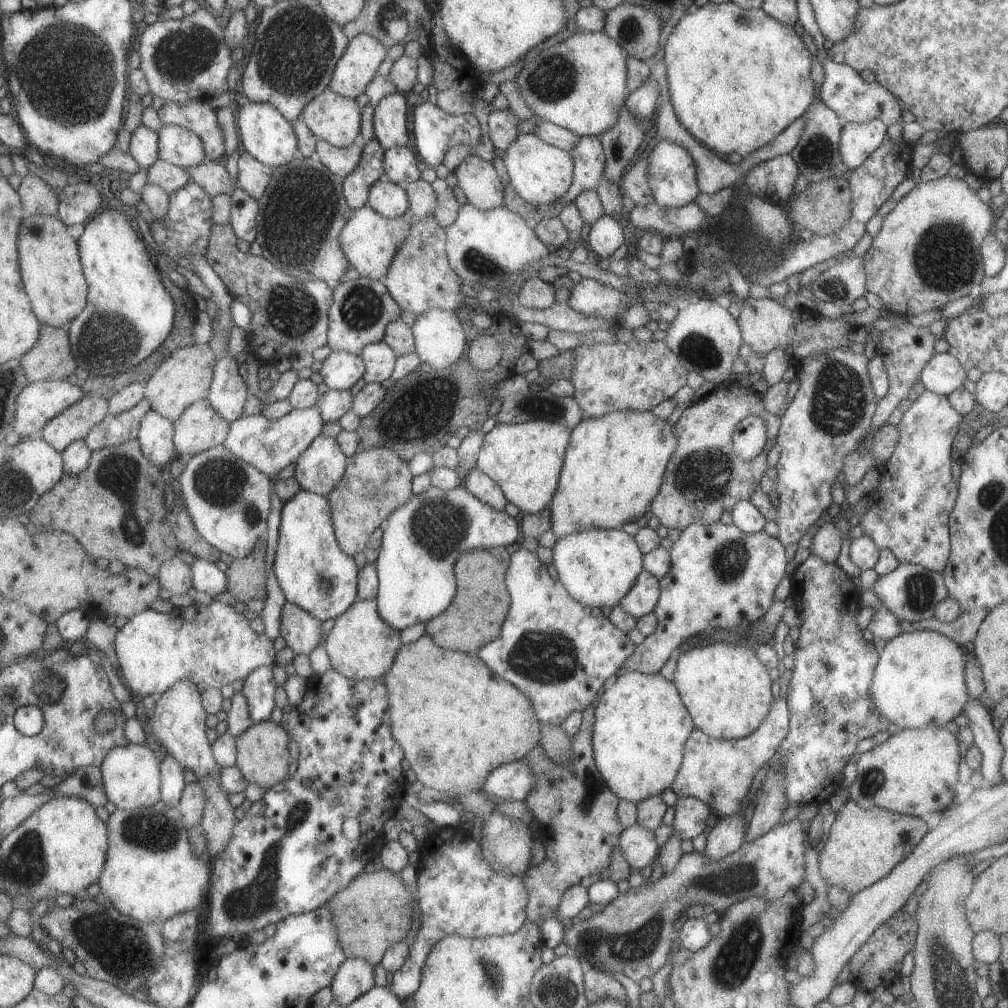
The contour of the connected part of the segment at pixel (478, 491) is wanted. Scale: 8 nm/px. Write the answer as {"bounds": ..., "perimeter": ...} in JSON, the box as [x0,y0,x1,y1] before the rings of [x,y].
{"bounds":[462,468,507,510],"perimeter":[[[473,468],[462,479],[462,484],[469,494],[479,498],[481,502],[487,504],[493,510],[504,510],[507,500],[502,494],[501,488],[489,476],[485,476],[483,472]]]}

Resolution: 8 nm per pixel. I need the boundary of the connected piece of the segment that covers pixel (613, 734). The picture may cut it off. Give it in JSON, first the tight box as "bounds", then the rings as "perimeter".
{"bounds":[591,672,694,804],"perimeter":[[[626,672],[601,691],[594,703],[591,744],[593,759],[602,782],[619,798],[635,804],[661,795],[671,787],[682,762],[683,744],[694,726],[675,686],[658,673]]]}

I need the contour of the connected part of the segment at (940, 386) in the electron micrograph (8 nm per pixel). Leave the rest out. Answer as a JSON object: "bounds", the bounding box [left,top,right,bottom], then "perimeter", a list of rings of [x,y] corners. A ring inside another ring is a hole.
{"bounds":[919,354,966,397],"perimeter":[[[933,354],[919,374],[919,381],[928,392],[947,397],[963,385],[966,371],[951,354]]]}

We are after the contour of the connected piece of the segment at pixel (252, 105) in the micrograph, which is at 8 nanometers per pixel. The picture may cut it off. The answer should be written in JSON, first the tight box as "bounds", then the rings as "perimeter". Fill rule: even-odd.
{"bounds":[237,101,299,168],"perimeter":[[[249,101],[249,104],[240,108],[237,116],[240,138],[245,151],[273,168],[284,166],[287,162],[292,161],[293,154],[299,145],[295,140],[296,134],[291,128],[291,124],[275,106],[265,102]]]}

